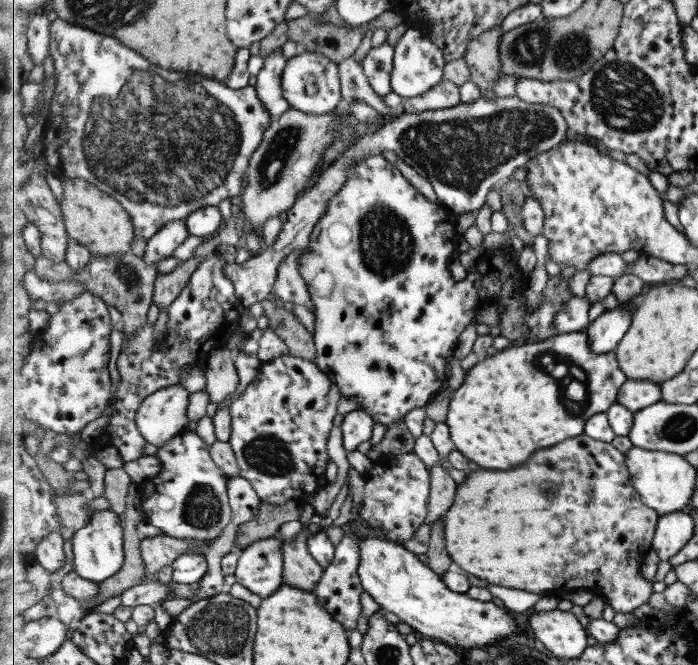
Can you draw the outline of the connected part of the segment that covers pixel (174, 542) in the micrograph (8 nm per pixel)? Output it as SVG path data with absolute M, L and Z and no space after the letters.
M166 535L146 538L144 544L140 544L140 550L149 581L157 580L157 572L163 566L172 565L181 554L191 552L192 548L198 546L200 541L177 539Z

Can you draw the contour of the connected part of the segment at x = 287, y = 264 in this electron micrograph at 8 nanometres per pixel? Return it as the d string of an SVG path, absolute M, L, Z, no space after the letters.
M293 249L287 255L287 259L279 264L274 294L286 303L301 304L313 313L315 312L315 303L309 292L309 285L299 271L299 258L301 258L301 251Z

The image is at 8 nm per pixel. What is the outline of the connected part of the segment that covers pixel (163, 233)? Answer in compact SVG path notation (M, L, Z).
M175 220L161 228L157 235L147 240L143 260L158 265L161 260L173 256L173 252L189 238L189 228L184 220Z

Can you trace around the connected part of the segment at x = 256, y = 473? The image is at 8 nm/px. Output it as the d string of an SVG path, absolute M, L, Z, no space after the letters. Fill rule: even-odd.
M293 355L281 356L281 358L276 358L275 360L262 362L260 367L260 370L254 378L255 382L249 384L238 400L232 405L233 425L230 444L236 454L240 467L240 476L251 482L262 499L262 502L277 505L283 505L283 503L287 503L287 501L291 499L297 499L299 502L307 502L309 498L312 498L316 494L317 490L323 488L323 485L325 486L325 484L327 484L325 480L325 472L327 472L327 464L329 464L329 461L331 462L328 454L329 451L327 451L327 440L329 440L331 428L334 428L335 425L337 425L333 424L333 422L339 421L337 406L339 406L342 391L339 389L339 385L337 385L326 372L323 372L316 362L310 362L303 357Z

